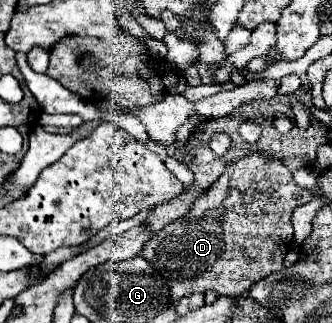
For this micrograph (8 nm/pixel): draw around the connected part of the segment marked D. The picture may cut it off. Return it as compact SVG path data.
M252 153L240 161L226 165L220 179L206 191L198 201L194 201L186 217L178 217L162 231L158 231L142 249L142 257L150 261L156 269L166 269L162 275L172 283L172 299L180 299L192 293L206 293L208 289L218 291L220 295L238 297L248 291L256 281L268 277L274 271L280 271L284 265L284 255L288 245L292 245L292 211L298 205L310 201L310 193L300 189L292 179L292 173L278 161L262 153Z

